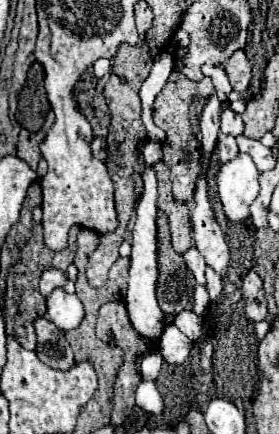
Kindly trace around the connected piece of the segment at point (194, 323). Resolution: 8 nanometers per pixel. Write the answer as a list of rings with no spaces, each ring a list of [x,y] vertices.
[[[183,310],[181,314],[175,316],[175,322],[173,322],[181,332],[185,332],[193,342],[197,342],[203,334],[201,330],[201,318],[195,314],[195,312],[189,312],[189,310]]]

